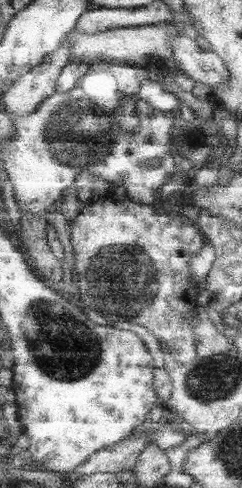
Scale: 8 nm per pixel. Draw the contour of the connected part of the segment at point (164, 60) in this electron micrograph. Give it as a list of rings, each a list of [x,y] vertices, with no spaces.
[[[171,23],[141,27],[123,27],[107,29],[99,33],[80,33],[75,30],[69,34],[72,39],[71,60],[80,62],[115,62],[128,66],[141,66],[148,69],[150,79],[156,81],[157,75],[173,80],[179,73],[184,73],[175,55],[172,42],[184,31],[180,26]]]

